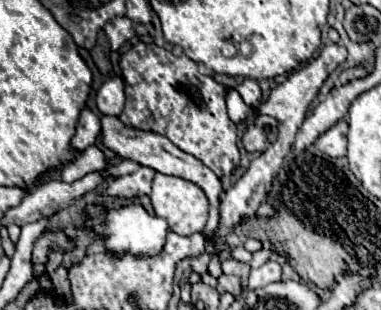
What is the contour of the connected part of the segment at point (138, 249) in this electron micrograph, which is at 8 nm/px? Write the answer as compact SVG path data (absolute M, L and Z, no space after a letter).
M88 204L84 208L84 224L82 228L90 228L98 238L102 238L106 250L114 256L156 256L162 252L164 242L166 242L166 232L168 232L168 222L160 216L148 214L140 204L130 204L122 206L118 210L108 210L102 204Z

